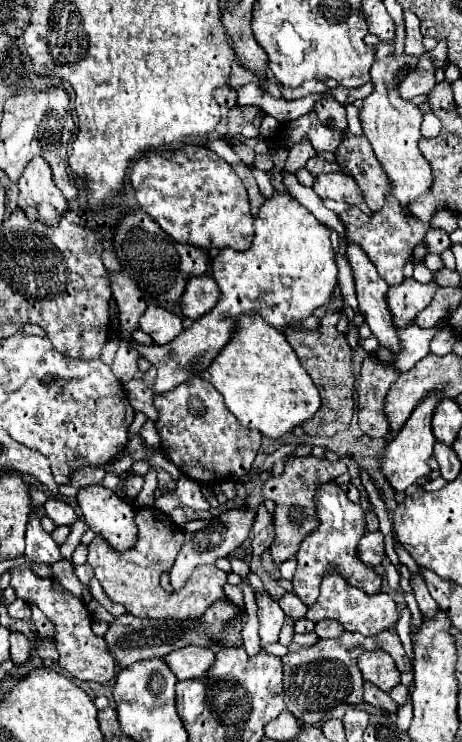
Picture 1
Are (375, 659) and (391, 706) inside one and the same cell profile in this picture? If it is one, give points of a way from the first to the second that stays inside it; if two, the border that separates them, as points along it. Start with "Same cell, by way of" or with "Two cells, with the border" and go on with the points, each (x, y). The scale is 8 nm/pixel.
Two cells, with the border (363, 682), (373, 684), (375, 687), (380, 688), (380, 690), (389, 693)

